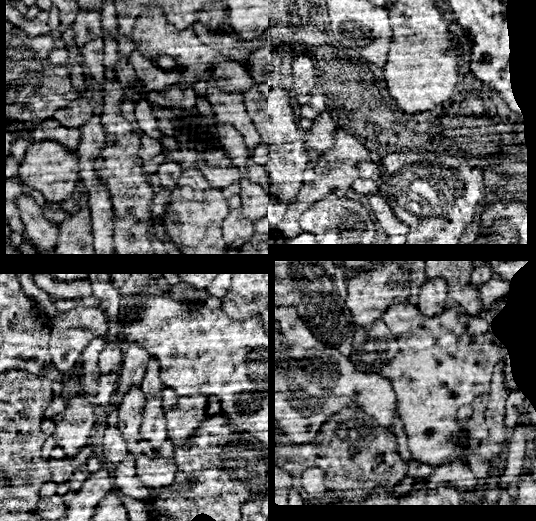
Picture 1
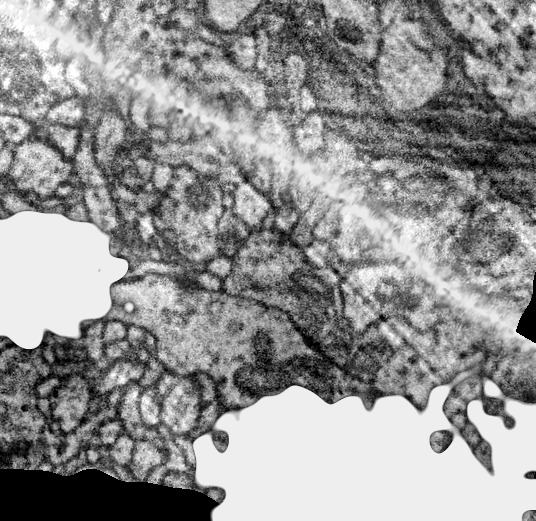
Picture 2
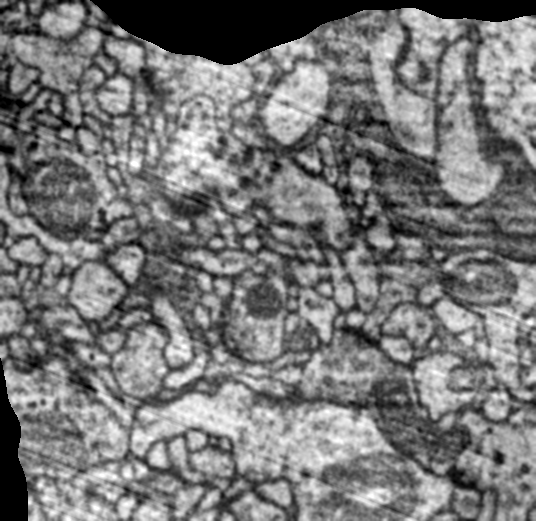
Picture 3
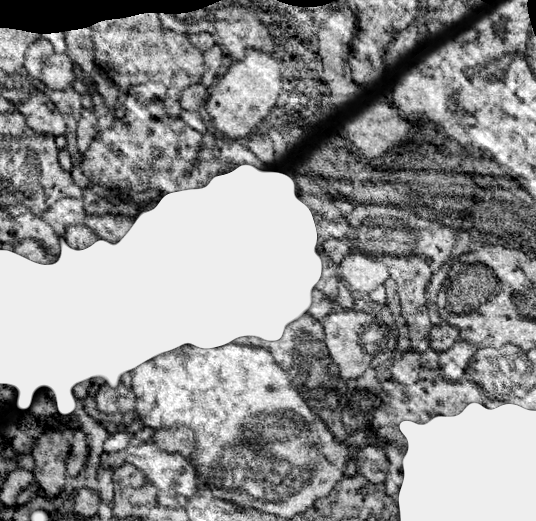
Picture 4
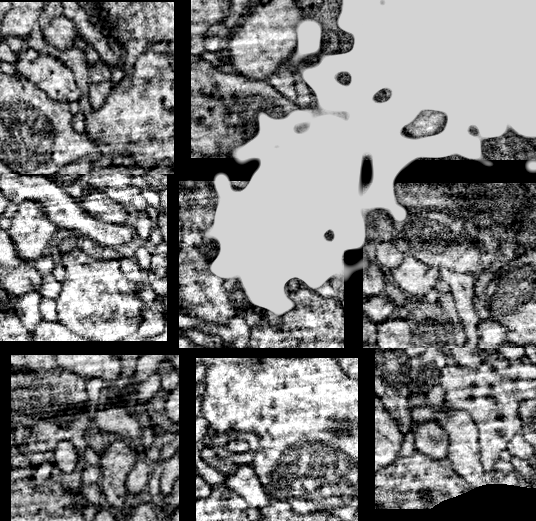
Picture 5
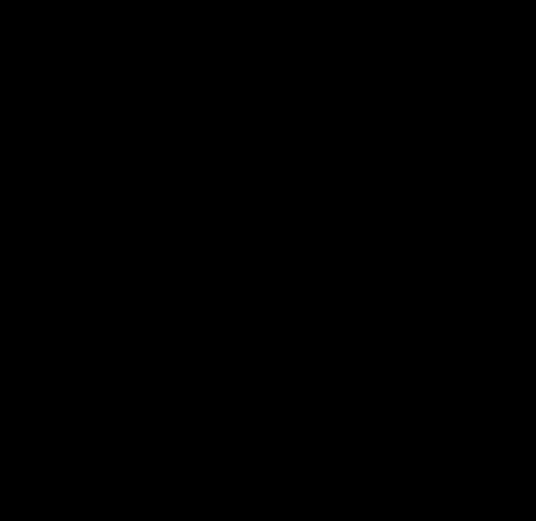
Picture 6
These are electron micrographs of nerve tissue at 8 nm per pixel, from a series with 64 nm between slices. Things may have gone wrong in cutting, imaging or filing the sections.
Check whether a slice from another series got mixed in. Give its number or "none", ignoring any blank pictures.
none

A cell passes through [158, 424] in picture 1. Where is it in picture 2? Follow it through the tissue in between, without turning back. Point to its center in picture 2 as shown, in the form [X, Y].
[150, 413]

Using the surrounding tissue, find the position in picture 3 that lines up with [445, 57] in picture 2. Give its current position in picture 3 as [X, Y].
[512, 149]

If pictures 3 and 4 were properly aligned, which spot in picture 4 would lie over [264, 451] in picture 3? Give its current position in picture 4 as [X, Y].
[168, 395]

